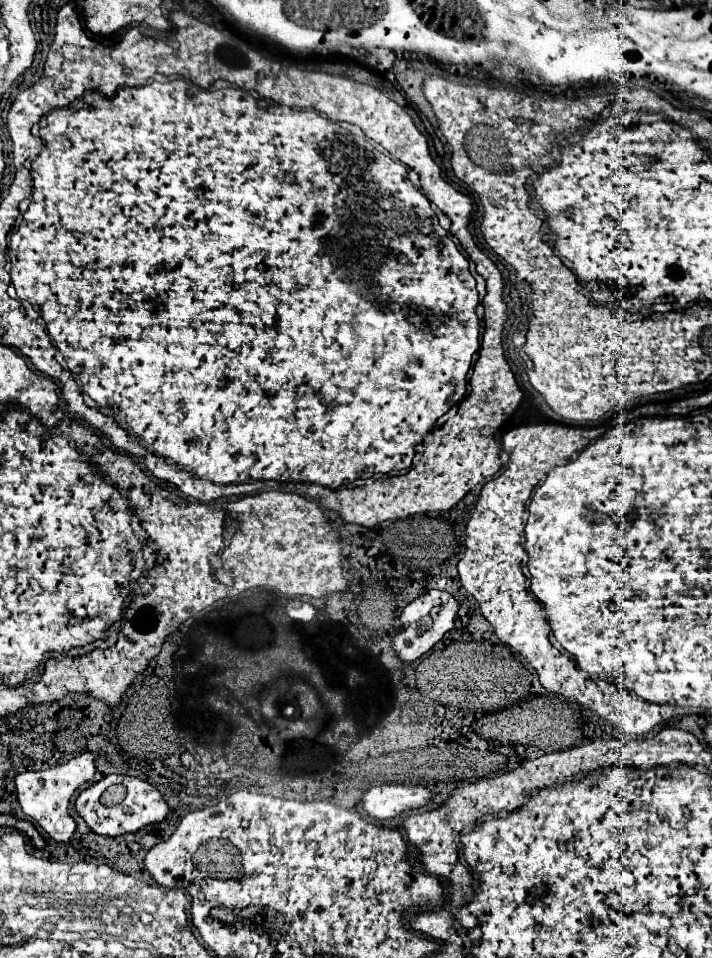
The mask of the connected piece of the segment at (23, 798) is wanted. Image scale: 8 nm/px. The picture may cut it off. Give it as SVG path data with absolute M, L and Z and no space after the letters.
M86 751L74 759L70 759L64 765L56 765L50 767L46 771L28 771L28 773L20 773L16 777L16 789L18 789L18 801L22 811L36 821L54 841L68 841L72 837L72 833L76 831L76 821L72 819L72 815L68 813L68 803L72 793L88 783L96 773L96 755Z

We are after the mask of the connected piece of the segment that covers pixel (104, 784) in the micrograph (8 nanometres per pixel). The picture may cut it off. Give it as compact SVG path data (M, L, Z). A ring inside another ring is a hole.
M106 775L102 781L90 785L88 789L84 789L78 799L76 799L76 811L84 817L84 821L92 827L94 833L98 835L108 835L108 837L116 837L116 835L124 835L124 833L134 833L138 831L140 827L144 825L150 825L150 823L156 823L156 821L162 821L170 807L166 803L166 797L148 781L142 781L142 779L136 779L136 777L130 777L130 775ZM112 783L122 783L126 785L128 789L128 795L126 799L116 805L116 807L106 807L100 803L100 797L102 793L112 785Z

